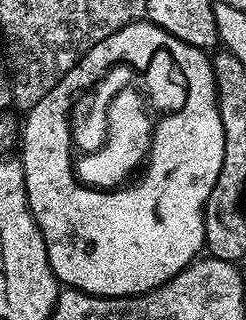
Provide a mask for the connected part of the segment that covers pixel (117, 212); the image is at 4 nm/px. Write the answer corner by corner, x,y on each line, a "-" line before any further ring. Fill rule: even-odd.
148,21
129,23
92,47
57,82
55,89
51,89
51,93
47,93
47,97
43,97
43,101
31,108
24,118
23,134
19,139
19,162
25,168
25,192
29,198
29,211
41,231
49,264
58,284
107,297
146,295
173,279
202,254
205,247
203,208
219,177
224,153
224,129
217,108
213,64
202,48
187,45
-
81,87
135,89
141,103
141,115
147,121
147,129
179,131
177,137
179,143
185,143
185,157
155,161
145,181
127,193
117,193
117,199
103,199
95,193
79,189
79,181
75,181
75,175
69,175
67,171
67,141
63,119
71,95

